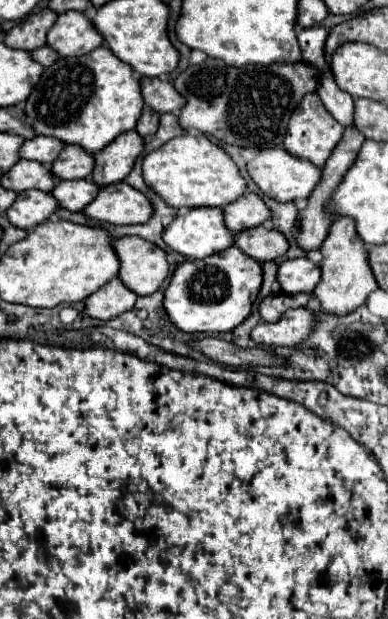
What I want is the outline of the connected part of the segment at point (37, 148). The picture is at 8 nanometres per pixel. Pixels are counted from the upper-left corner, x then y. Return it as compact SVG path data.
M36 135L34 139L30 139L22 145L20 157L40 161L44 165L52 165L64 147L66 147L66 143L58 143L58 139L50 139L46 135Z

